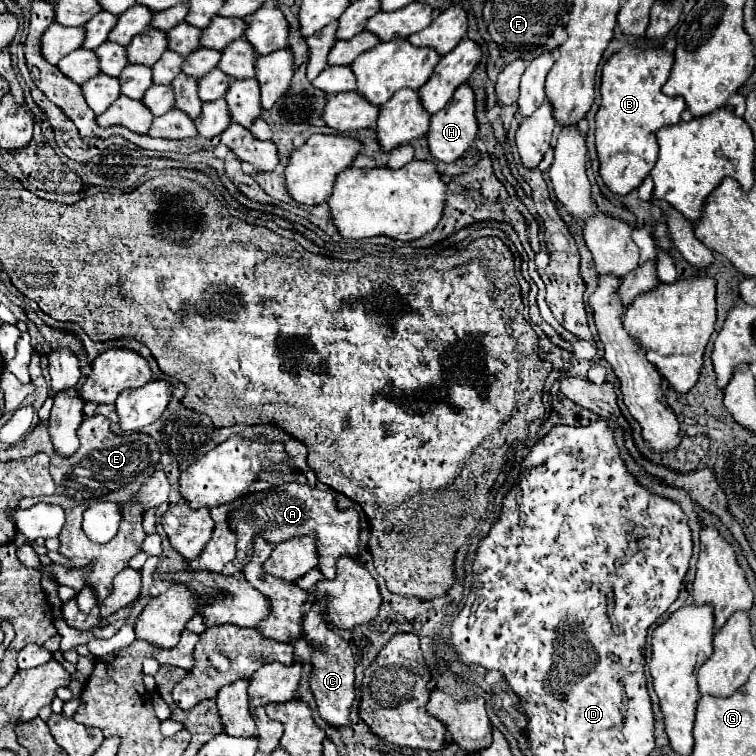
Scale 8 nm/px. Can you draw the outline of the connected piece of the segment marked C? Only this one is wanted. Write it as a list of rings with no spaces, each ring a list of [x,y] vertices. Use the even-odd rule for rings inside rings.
[[[315,602],[311,612],[305,616],[305,640],[311,648],[311,678],[309,678],[309,688],[315,696],[315,706],[319,710],[319,716],[333,726],[345,726],[349,724],[349,710],[355,702],[355,660],[351,654],[349,644],[339,638],[333,630],[327,628],[325,620],[325,602]]]

